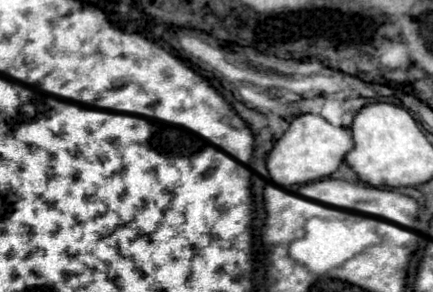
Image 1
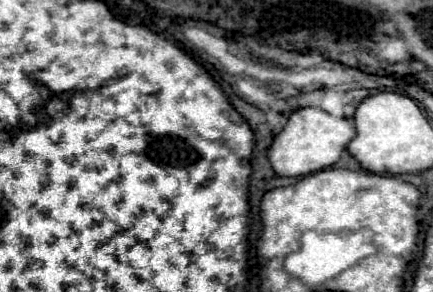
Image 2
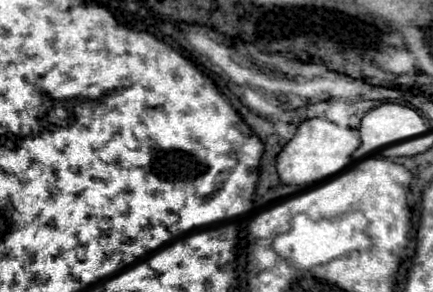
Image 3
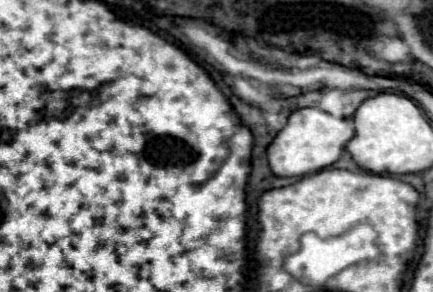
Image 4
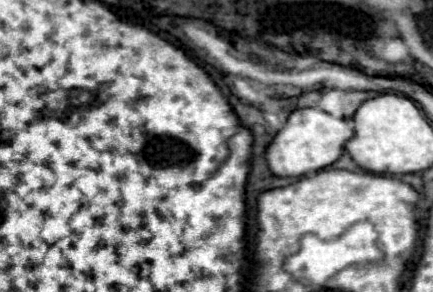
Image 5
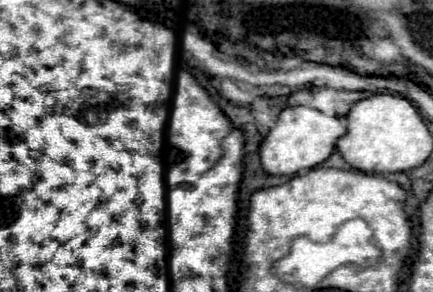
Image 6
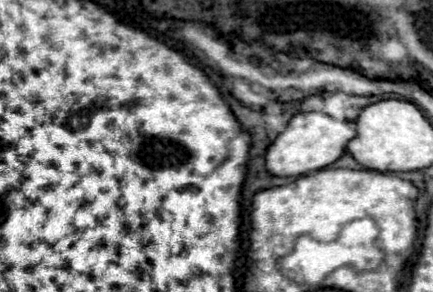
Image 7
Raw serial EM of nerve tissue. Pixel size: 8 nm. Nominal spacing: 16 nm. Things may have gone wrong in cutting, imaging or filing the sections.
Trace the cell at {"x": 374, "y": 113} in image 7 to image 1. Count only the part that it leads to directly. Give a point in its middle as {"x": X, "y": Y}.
{"x": 391, "y": 150}

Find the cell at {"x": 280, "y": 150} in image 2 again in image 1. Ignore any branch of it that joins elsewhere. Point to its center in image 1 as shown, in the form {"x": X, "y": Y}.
{"x": 312, "y": 148}

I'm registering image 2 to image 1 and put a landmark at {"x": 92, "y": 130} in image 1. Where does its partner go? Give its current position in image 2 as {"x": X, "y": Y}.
{"x": 90, "y": 139}

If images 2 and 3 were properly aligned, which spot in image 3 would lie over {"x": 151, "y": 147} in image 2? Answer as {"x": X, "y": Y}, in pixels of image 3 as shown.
{"x": 157, "y": 162}

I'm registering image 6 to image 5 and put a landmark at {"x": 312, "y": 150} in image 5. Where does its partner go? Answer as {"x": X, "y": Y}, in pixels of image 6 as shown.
{"x": 305, "y": 148}

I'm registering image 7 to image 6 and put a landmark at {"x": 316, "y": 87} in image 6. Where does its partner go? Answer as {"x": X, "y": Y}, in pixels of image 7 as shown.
{"x": 328, "y": 91}

